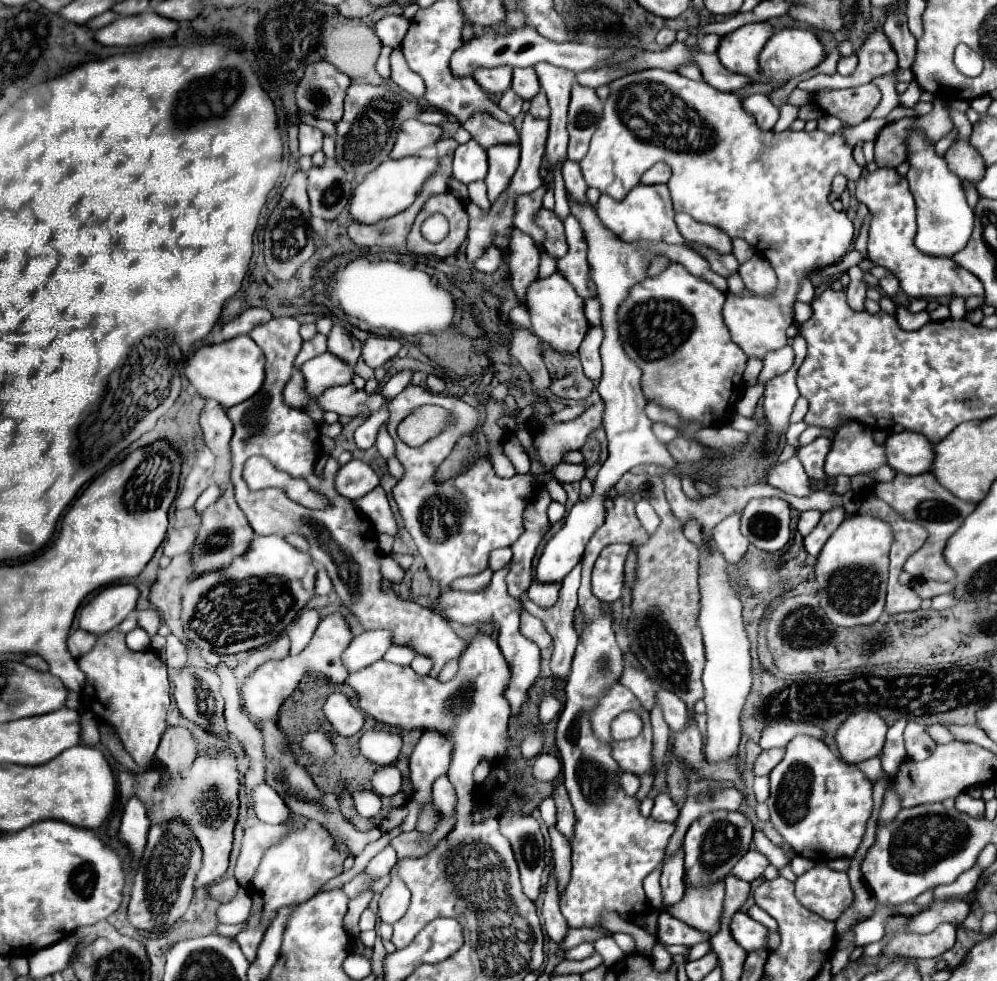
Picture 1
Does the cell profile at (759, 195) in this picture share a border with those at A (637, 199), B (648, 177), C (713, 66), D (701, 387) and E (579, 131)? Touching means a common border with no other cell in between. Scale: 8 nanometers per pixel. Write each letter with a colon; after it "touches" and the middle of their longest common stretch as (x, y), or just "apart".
A: touches (621, 198)
B: touches (655, 164)
C: touches (717, 88)
D: touches (728, 329)
E: touches (594, 133)

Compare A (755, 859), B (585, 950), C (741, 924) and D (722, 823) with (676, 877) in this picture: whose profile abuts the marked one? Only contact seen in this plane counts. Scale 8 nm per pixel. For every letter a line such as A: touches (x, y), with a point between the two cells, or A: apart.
A: apart
B: apart
C: apart
D: touches (684, 868)

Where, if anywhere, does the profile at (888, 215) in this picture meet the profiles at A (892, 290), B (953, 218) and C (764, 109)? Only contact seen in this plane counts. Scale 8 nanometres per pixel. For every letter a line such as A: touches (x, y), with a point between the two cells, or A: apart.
A: touches (898, 281)
B: touches (916, 225)
C: apart

